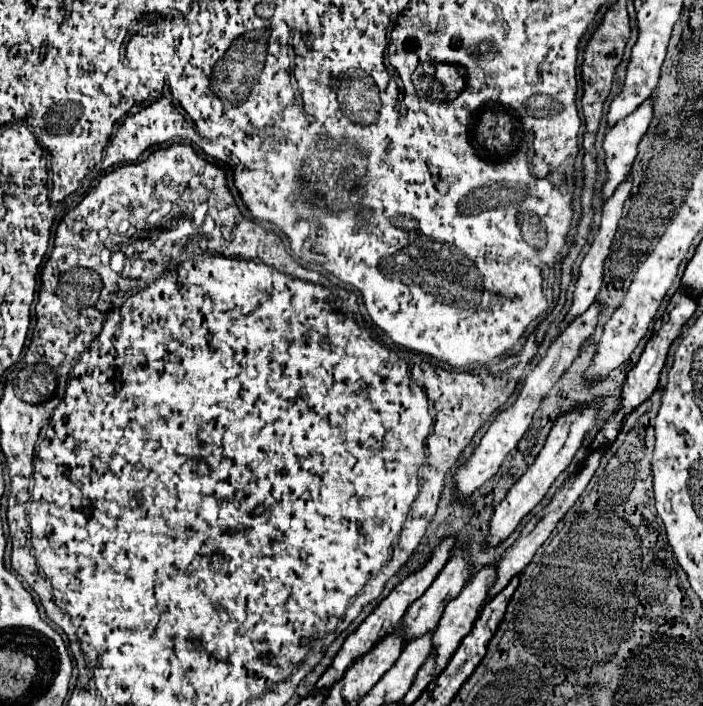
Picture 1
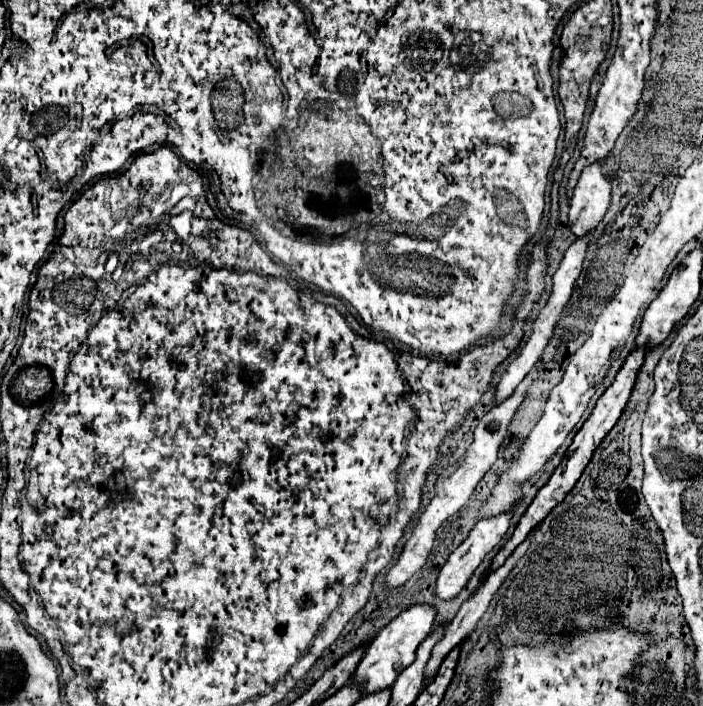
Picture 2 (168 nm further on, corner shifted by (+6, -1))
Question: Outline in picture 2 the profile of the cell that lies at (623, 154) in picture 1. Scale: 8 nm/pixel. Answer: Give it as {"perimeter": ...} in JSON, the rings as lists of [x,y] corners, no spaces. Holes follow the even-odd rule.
{"perimeter":[[[604,163],[588,165],[578,179],[570,201],[570,223],[576,237],[586,235],[602,221],[610,207],[610,199],[612,185],[604,175]]]}

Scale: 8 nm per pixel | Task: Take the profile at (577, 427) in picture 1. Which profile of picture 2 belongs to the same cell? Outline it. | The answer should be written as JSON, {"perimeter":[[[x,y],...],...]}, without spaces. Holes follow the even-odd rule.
{"perimeter":[[[512,507],[512,511],[508,511],[508,513],[504,511],[504,515],[500,515],[500,517],[480,519],[480,521],[474,525],[474,529],[472,529],[470,535],[466,537],[466,541],[458,545],[458,549],[448,557],[446,565],[444,565],[442,571],[440,571],[438,583],[436,583],[436,593],[438,593],[438,597],[442,597],[442,599],[452,599],[452,597],[456,597],[456,595],[460,593],[460,589],[468,583],[470,575],[476,571],[476,567],[478,567],[478,565],[482,563],[482,559],[486,557],[486,553],[490,553],[490,551],[502,541],[504,533],[506,533],[508,527],[510,527],[510,519],[514,517],[514,509],[516,509],[516,507]]]}

